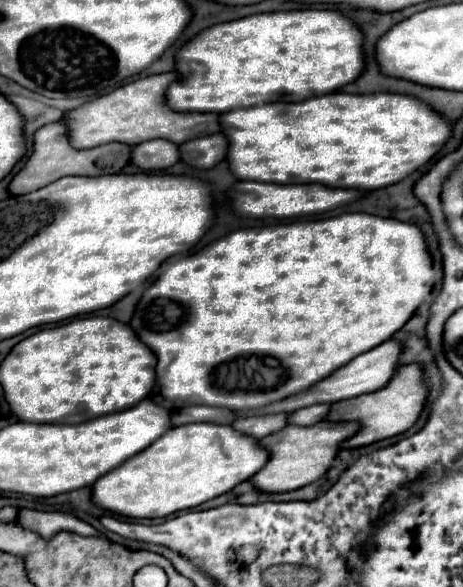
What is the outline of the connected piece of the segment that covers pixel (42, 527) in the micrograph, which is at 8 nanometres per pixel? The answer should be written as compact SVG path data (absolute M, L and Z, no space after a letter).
M21 511L21 523L45 539L51 538L62 530L71 530L79 535L99 535L91 525L79 521L67 512L59 511Z

